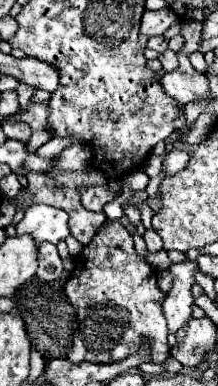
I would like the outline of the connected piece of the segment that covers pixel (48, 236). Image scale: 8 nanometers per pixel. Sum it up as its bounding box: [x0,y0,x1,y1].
[16,205,70,243]

